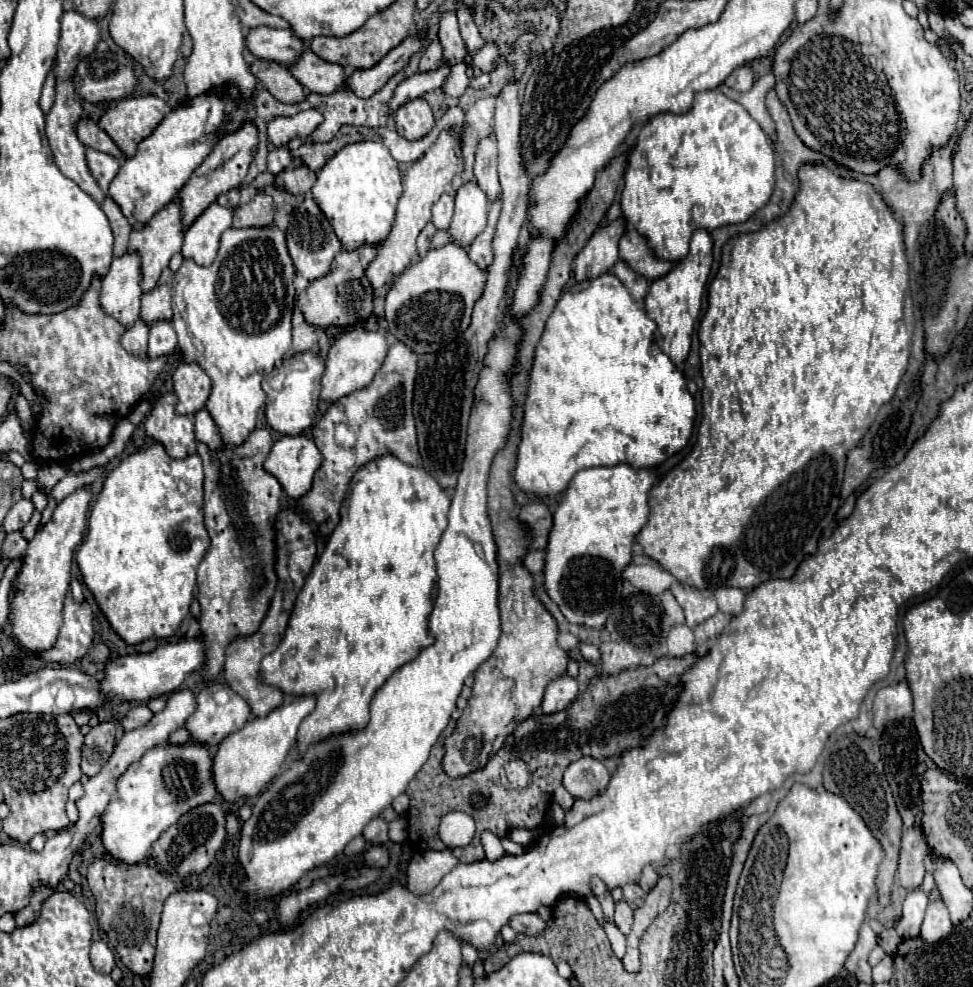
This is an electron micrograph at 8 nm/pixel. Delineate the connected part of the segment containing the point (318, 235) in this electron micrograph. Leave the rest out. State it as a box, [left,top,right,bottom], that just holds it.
[287,195,341,281]

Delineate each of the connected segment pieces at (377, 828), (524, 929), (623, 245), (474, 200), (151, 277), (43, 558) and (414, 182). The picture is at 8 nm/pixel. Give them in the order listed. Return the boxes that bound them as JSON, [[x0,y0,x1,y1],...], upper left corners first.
[[363,817,389,845],[511,913,547,935],[619,227,673,281],[449,181,489,247],[129,199,183,291],[9,489,91,655],[365,129,463,289]]

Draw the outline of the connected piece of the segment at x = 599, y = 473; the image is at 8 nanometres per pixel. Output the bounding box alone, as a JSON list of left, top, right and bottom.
[545,463,655,629]

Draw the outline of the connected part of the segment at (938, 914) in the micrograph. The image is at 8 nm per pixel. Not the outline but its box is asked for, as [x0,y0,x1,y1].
[921,901,953,943]

